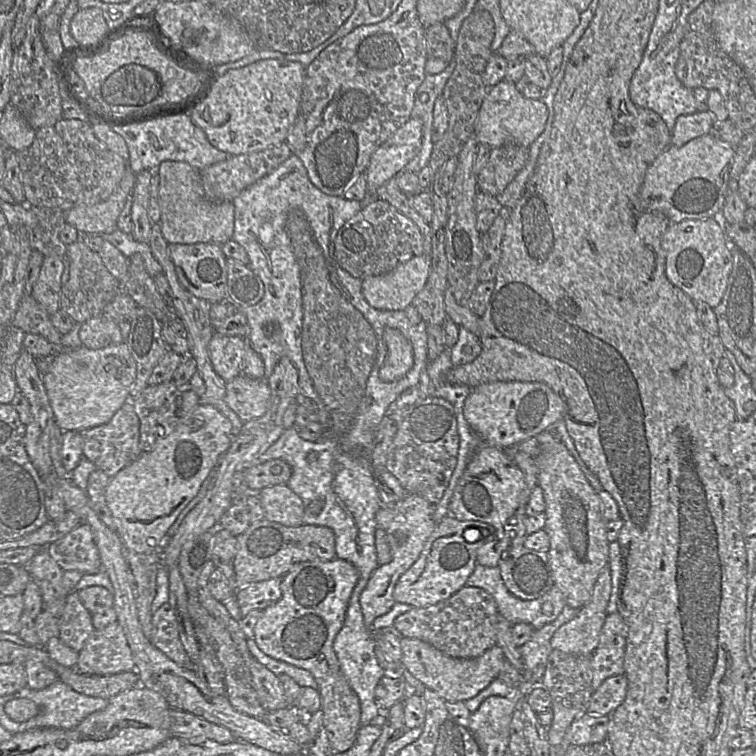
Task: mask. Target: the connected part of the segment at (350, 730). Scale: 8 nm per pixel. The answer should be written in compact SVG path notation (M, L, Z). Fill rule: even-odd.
M338 558L316 559L295 566L282 577L281 598L262 612L252 636L266 655L306 669L314 676L321 695L323 724L334 752L350 749L361 727L359 698L342 674L333 649L358 579L357 568Z

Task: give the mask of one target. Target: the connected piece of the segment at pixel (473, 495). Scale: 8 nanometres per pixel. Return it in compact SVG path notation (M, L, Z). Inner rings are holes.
M482 446L468 462L459 478L448 505L448 514L457 520L487 523L495 529L495 539L477 549L476 563L496 567L505 549L512 525L510 520L519 507L519 496L524 489L524 476L514 459L503 449Z

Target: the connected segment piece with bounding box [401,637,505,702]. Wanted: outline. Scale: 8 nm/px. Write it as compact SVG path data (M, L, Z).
M402 637L401 648L401 663L404 668L427 688L435 691L446 702L465 702L475 697L497 678L505 661L502 649L498 645L494 645L479 657L472 659L449 657L430 644L418 639Z

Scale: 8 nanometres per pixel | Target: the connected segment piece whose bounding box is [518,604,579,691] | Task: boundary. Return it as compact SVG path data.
M566 604L554 621L536 630L527 643L518 647L523 662L523 670L519 672L525 678L525 686L518 686L519 688L529 691L535 685L541 685L548 657L553 650L550 643L551 638L562 625L572 620L578 611L579 609Z

